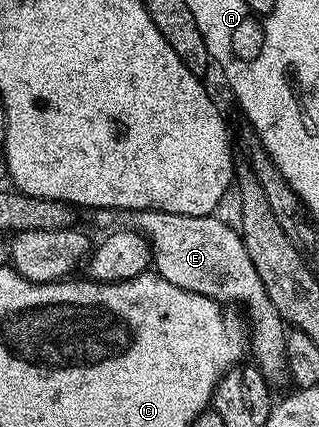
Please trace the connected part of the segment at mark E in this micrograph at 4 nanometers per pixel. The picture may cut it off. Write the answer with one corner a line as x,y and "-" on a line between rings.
97,209
92,221
103,231
135,229
148,238
150,261
162,279
206,295
210,299
228,305
241,305
252,320
250,349
256,355
255,364
265,378
273,379
285,372
286,324
270,301
266,287
255,270
243,246
243,239
220,215
174,215
157,209

